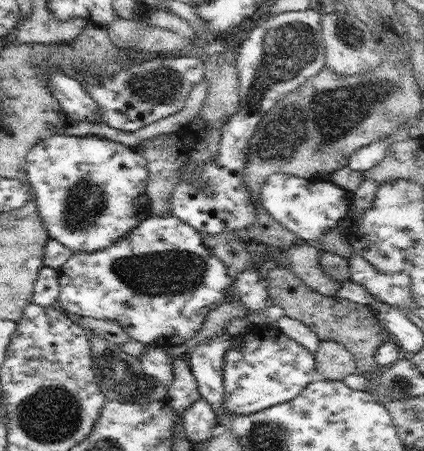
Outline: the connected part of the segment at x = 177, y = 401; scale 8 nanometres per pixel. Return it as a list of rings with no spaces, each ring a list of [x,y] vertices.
[[[183,357],[172,358],[174,365],[174,378],[172,385],[167,388],[167,400],[178,416],[192,407],[201,395],[198,392],[195,376],[190,370],[190,365]]]

